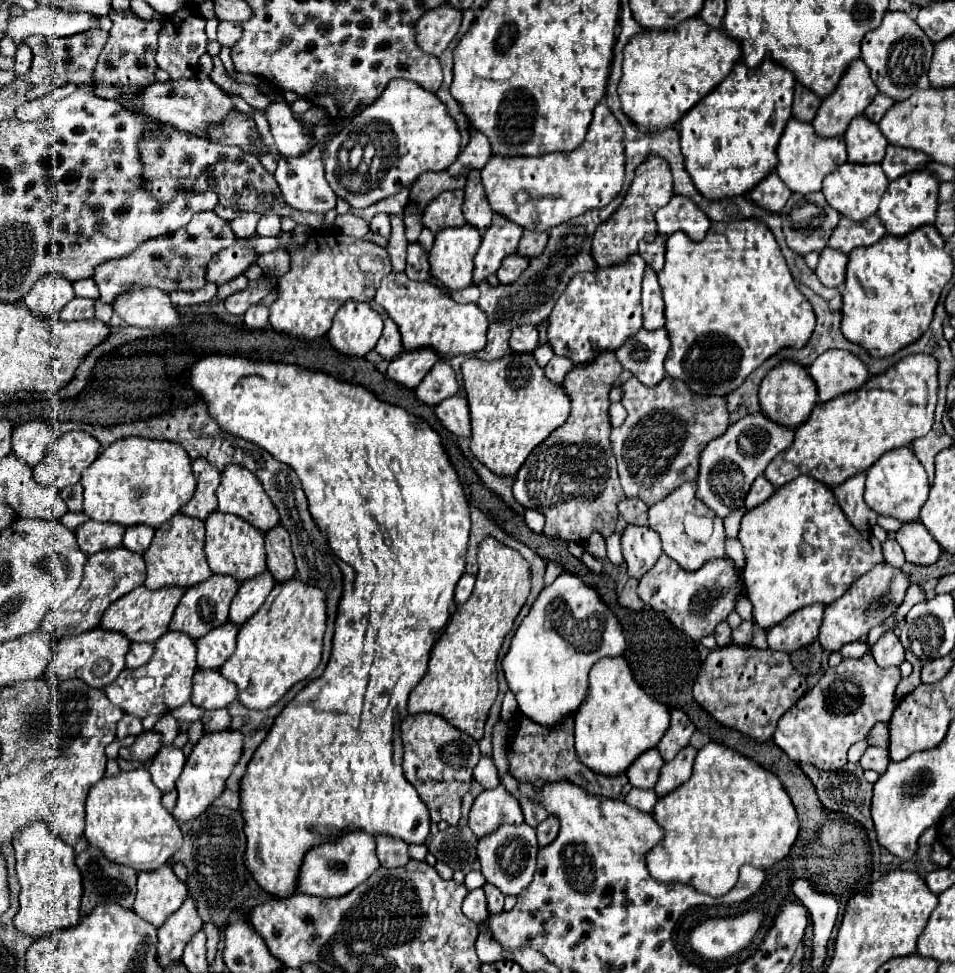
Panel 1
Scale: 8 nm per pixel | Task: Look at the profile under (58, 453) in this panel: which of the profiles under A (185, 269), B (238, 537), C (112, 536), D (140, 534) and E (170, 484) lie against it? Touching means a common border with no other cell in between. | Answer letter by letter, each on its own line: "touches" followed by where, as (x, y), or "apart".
A: apart
B: apart
C: apart
D: apart
E: touches (89, 465)

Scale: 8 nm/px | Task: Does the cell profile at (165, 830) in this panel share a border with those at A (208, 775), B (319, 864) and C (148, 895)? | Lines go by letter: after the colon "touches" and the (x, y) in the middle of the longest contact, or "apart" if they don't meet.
A: touches (174, 818)
B: apart
C: touches (154, 870)

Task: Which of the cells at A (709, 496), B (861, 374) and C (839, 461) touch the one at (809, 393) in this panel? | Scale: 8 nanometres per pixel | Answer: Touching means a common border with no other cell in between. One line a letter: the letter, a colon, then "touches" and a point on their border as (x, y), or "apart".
A: touches (775, 421)
B: touches (814, 383)
C: touches (807, 419)

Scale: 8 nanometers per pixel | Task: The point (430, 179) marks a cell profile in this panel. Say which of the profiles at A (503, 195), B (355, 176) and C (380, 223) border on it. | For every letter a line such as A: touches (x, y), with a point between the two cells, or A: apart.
A: apart
B: touches (428, 171)
C: apart

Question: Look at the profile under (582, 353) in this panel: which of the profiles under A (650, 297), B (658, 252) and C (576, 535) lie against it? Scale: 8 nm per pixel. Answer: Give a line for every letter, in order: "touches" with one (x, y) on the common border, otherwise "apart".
A: touches (641, 297)
B: touches (642, 259)
C: touches (594, 358)

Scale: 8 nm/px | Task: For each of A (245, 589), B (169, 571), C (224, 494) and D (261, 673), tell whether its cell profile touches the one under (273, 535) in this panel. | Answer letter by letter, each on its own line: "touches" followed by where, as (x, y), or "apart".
A: touches (272, 576)
B: apart
C: touches (272, 527)
D: touches (285, 581)

